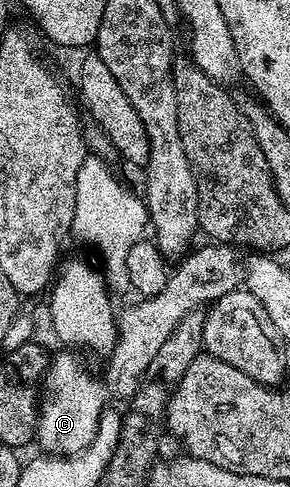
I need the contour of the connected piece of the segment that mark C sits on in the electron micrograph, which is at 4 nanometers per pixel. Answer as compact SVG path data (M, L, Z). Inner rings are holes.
M60 349L48 361L48 370L44 372L42 384L42 398L38 404L38 418L36 420L35 438L40 439L45 452L53 455L79 455L94 441L100 428L100 415L109 406L108 398L112 391L100 379L95 379L86 368L80 364L81 356L68 349Z

